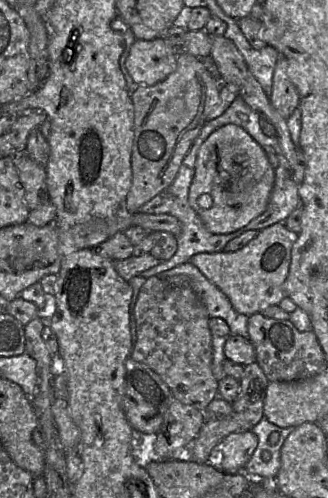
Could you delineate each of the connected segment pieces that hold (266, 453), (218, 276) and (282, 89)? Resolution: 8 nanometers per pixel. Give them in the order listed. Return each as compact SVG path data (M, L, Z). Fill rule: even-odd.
M263 417L251 429L258 438L258 444L242 472L253 480L273 482L281 466L282 445L294 428L280 428ZM273 431L279 433L279 439L275 444L269 442L269 435Z
M278 222L259 231L255 238L237 251L198 253L189 262L227 296L238 313L250 316L268 306L278 305L285 297L283 284L297 237L297 233L287 229L283 222Z
M282 56L279 57L274 70L269 101L285 119L288 119L299 106L298 92L287 75L287 61Z

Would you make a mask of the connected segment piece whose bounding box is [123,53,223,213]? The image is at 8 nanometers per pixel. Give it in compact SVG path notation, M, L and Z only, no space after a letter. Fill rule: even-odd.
M178 53L176 60L176 70L165 80L152 86L138 85L131 92L134 107L132 180L123 205L132 213L174 181L184 157L207 122L207 116L220 100L223 83L212 77L200 58Z

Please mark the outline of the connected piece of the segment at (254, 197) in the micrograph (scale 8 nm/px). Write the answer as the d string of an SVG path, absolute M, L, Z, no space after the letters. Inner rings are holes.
M227 124L213 131L199 148L188 201L209 232L232 233L266 210L274 182L275 172L263 148L240 126Z

